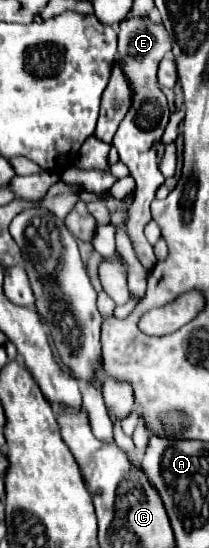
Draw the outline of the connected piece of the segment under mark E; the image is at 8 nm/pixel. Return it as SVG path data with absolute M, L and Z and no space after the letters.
M133 17L133 19L123 19L119 23L119 53L121 61L125 61L125 77L129 77L129 85L133 85L133 101L129 107L129 113L121 121L113 145L119 151L119 159L129 167L131 177L135 179L135 201L129 207L129 221L127 221L127 231L133 241L133 249L143 263L147 271L151 271L157 263L153 255L151 243L147 243L143 235L143 227L151 221L151 211L149 205L155 199L155 191L161 187L165 177L157 169L157 143L165 131L165 125L169 121L169 105L167 97L163 95L159 83L157 83L157 65L169 53L171 41L169 35L163 29L161 21L153 21L151 17Z

